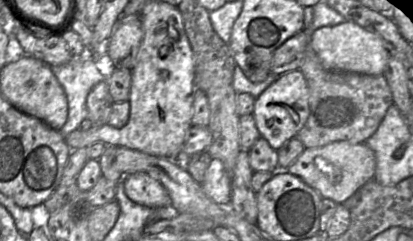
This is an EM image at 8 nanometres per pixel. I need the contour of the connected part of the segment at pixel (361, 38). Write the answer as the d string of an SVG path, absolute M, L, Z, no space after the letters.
M353 21L314 30L311 33L310 46L323 66L333 71L383 75L390 57L387 45L380 35Z

